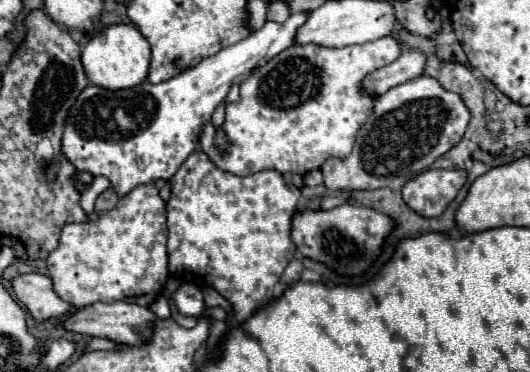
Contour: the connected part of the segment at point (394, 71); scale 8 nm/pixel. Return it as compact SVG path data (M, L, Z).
M408 49L394 63L368 75L362 83L362 87L370 95L382 95L400 83L420 77L424 73L424 65L426 65L426 55L416 49Z

